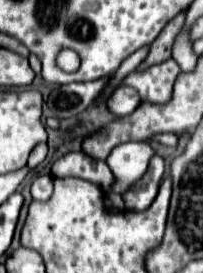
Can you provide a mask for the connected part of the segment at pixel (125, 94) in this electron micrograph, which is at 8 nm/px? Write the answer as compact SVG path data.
M121 85L117 87L117 91L113 91L113 95L107 101L107 107L111 113L133 113L137 109L137 105L141 103L139 93L133 87Z

